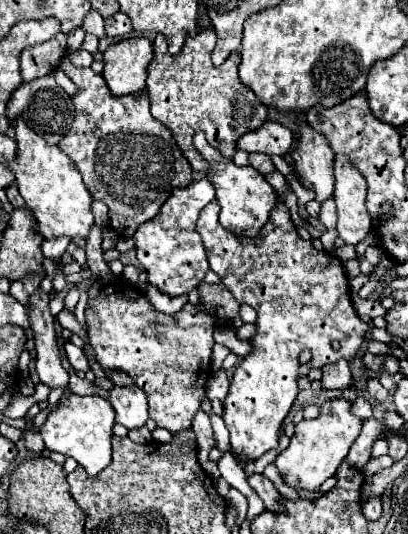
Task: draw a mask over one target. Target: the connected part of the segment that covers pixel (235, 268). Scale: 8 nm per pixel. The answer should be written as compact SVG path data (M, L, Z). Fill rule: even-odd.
M279 197L277 207L265 231L257 239L241 239L225 231L217 219L217 201L211 201L199 215L197 231L203 239L207 259L211 269L221 275L223 285L231 291L231 295L241 305L251 305L257 311L257 335L251 337L253 353L249 353L235 369L229 395L225 399L225 425L231 433L231 451L239 463L251 463L279 447L281 423L287 417L295 397L297 397L297 379L299 375L307 375L313 367L323 367L325 363L337 363L339 359L351 359L363 343L363 335L369 331L369 323L365 323L351 305L351 293L347 289L347 277L341 261L327 251L317 251L309 241L303 241L297 235L297 229L289 217L289 211ZM333 341L341 341L341 351L333 349ZM303 349L311 351L311 361L299 365L299 353Z

